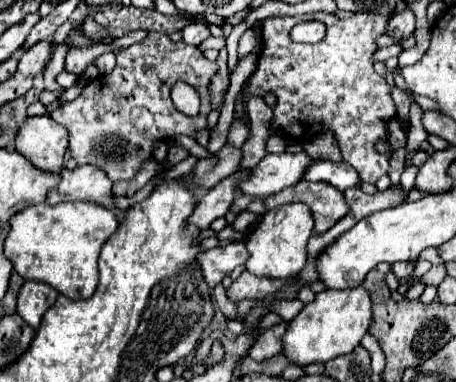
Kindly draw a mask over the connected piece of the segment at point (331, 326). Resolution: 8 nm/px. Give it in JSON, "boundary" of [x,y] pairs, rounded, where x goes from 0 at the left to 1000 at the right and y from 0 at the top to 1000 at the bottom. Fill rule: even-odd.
{"boundary":[[[785,749],[781,759],[711,759],[684,796],[671,796],[654,827],[632,843],[618,880],[618,927],[636,953],[675,958],[689,948],[719,948],[728,937],[768,927],[807,869],[816,843],[811,770]]]}

